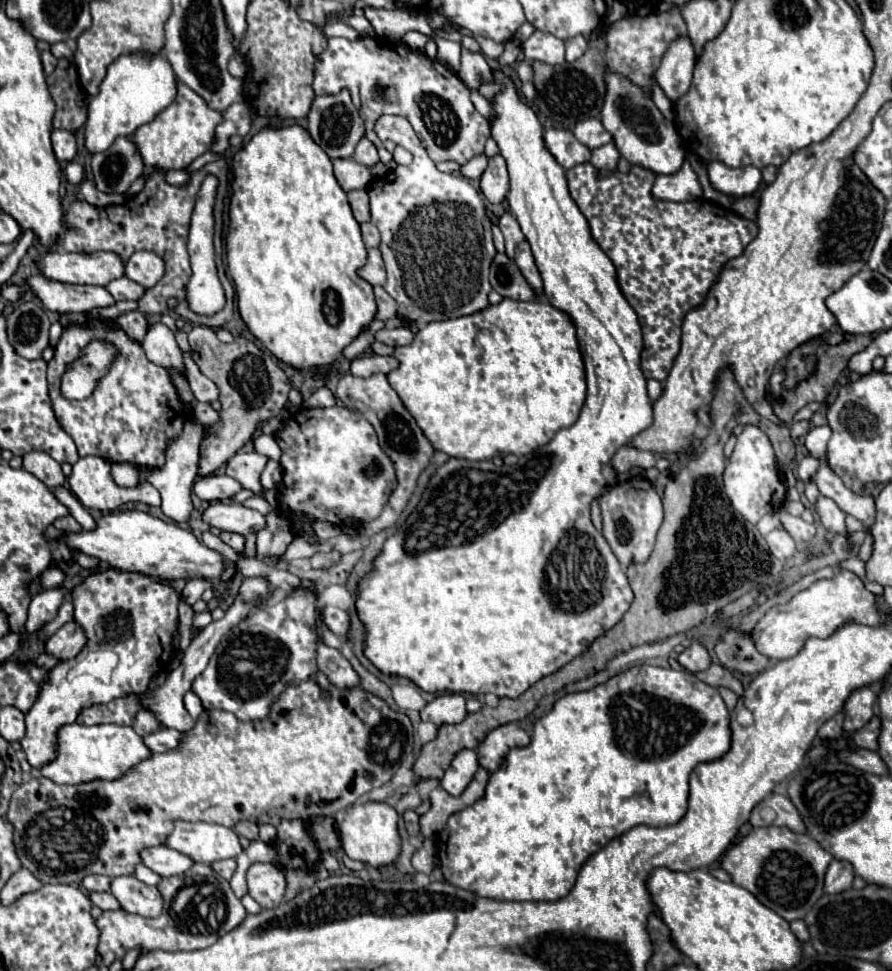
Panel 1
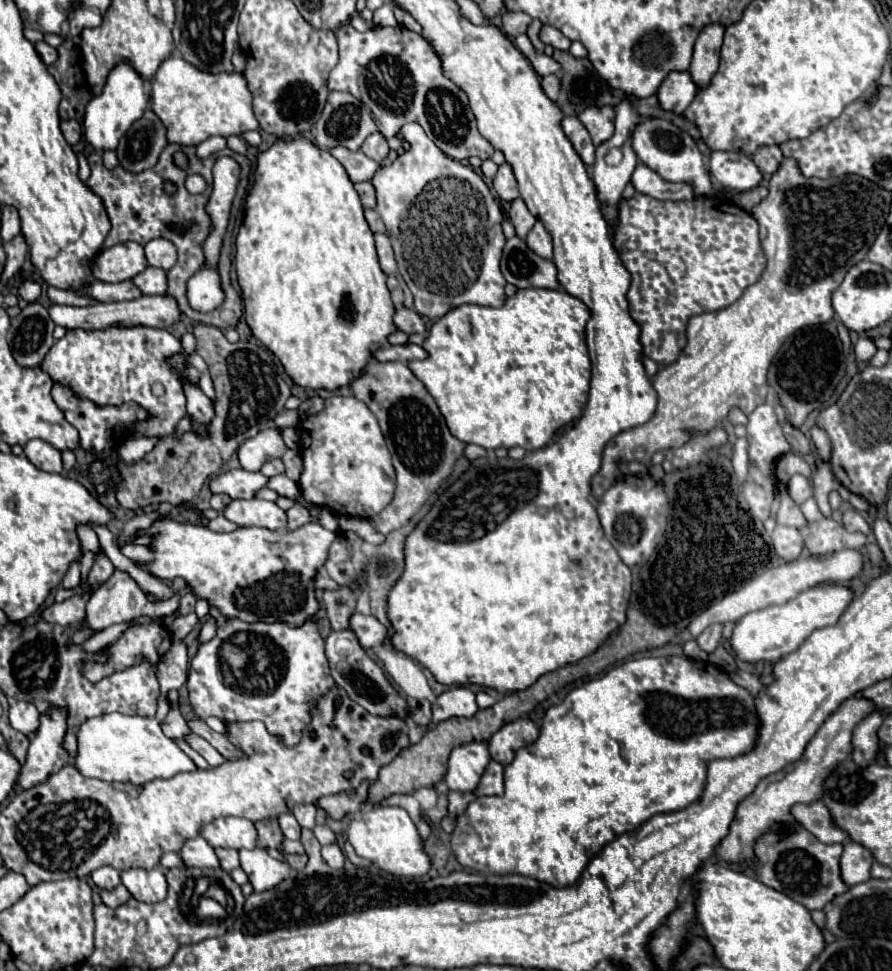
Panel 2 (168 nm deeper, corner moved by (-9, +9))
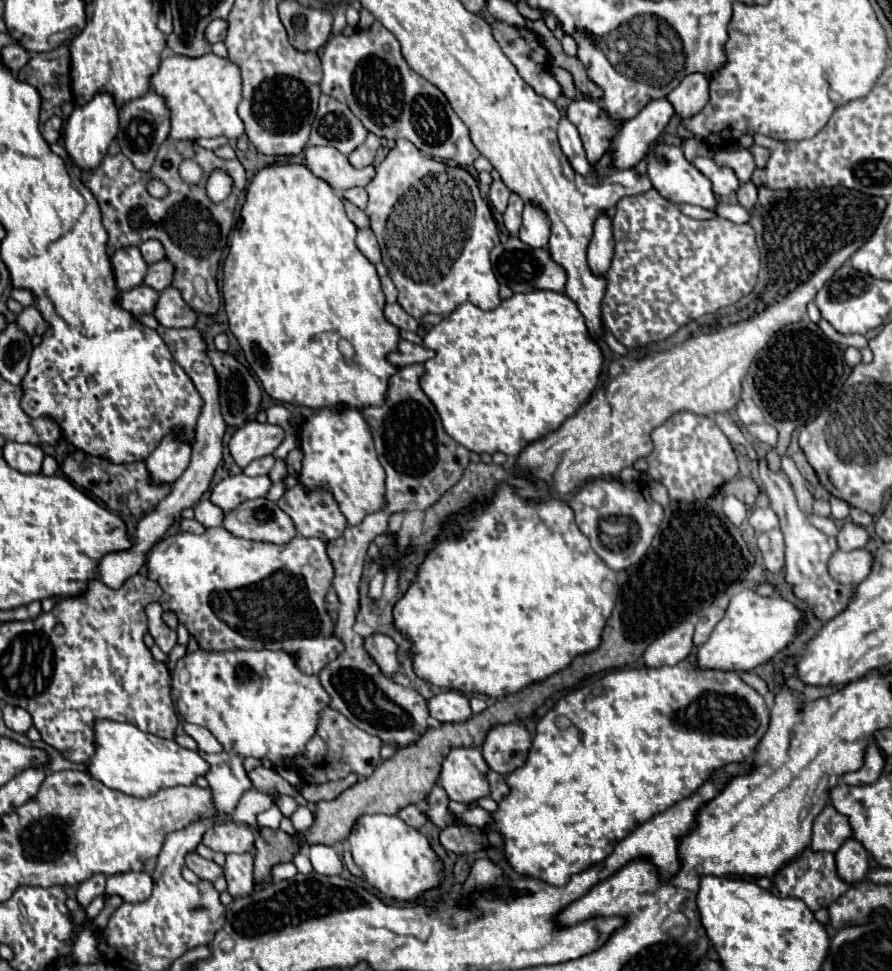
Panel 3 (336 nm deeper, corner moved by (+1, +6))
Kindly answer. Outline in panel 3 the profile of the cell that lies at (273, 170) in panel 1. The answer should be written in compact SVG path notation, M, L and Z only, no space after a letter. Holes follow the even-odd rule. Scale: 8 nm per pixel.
M271 163L263 169L259 169L247 187L245 203L241 207L239 227L233 229L233 233L231 233L229 255L227 255L225 265L223 265L223 299L225 299L225 311L229 317L231 333L237 337L251 369L255 371L255 375L263 383L265 391L277 401L291 403L291 405L303 405L303 407L311 407L311 409L341 407L343 403L361 409L367 405L381 405L385 399L387 381L397 371L397 367L387 363L385 357L397 349L399 329L393 327L383 317L385 297L381 291L379 275L377 275L375 267L365 259L365 255L357 249L355 235L357 235L357 227L347 219L343 199L335 193L335 189L329 183L325 183L325 179L317 179L317 175L313 175L307 169L307 165L303 165L303 163ZM339 339L347 339L353 345L353 349L355 349L353 357L345 357L339 351Z

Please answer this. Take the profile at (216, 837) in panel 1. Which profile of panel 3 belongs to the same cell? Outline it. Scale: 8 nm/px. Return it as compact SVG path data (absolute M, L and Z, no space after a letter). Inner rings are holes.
M225 821L221 825L209 827L203 835L203 845L221 853L247 853L253 849L255 835L247 825Z

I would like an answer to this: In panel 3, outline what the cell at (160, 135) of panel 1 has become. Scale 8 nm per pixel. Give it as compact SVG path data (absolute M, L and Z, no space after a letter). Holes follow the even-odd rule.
M213 53L207 57L191 59L183 55L171 55L161 61L157 73L151 75L151 91L165 99L171 111L171 137L191 139L199 137L227 137L237 139L243 135L243 121L237 115L241 103L241 77L237 65L229 59L221 59Z

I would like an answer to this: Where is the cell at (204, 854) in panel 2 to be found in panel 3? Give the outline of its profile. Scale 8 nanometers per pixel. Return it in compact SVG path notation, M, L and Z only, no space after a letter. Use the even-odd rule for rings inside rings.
M191 851L189 855L185 855L185 865L187 865L199 879L215 881L219 875L223 875L223 869L221 869L217 863L203 859L201 855L197 855L197 851Z

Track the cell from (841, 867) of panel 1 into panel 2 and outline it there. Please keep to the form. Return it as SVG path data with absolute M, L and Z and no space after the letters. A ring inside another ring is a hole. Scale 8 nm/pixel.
M849 840L843 844L843 856L841 856L841 872L843 872L843 880L847 886L855 886L855 884L861 884L863 880L869 880L869 872L871 872L871 864L873 864L873 854Z

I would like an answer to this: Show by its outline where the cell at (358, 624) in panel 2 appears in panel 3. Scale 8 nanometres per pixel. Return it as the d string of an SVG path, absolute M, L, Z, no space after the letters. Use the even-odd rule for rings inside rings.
M383 633L369 635L369 637L365 637L365 649L375 659L375 663L381 667L381 671L385 675L397 673L401 669L399 663L397 663L397 657L395 657L397 645L393 643L391 637L387 637Z

